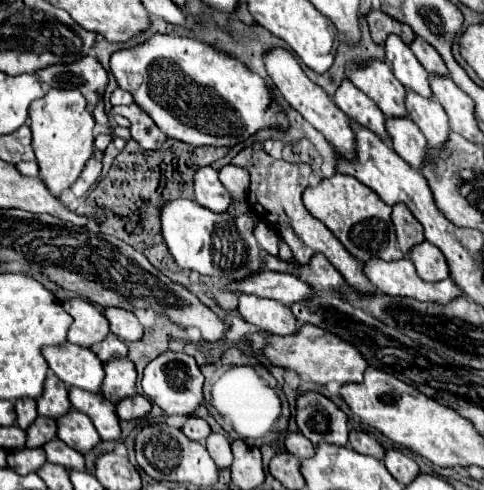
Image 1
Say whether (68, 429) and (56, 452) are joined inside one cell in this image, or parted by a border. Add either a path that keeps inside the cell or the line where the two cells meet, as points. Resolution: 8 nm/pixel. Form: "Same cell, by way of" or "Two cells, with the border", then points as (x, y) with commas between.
Two cells, with the border (57, 439), (62, 440), (63, 442), (65, 442), (65, 444), (67, 444), (67, 446), (74, 448), (77, 452), (81, 452), (81, 454), (84, 455)

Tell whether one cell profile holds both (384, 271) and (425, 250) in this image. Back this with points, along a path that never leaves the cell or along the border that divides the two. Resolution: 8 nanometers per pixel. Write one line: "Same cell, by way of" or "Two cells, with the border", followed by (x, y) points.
Two cells, with the border (405, 257), (410, 260), (410, 263), (415, 265), (417, 274), (427, 282), (437, 283), (438, 281), (450, 278)

